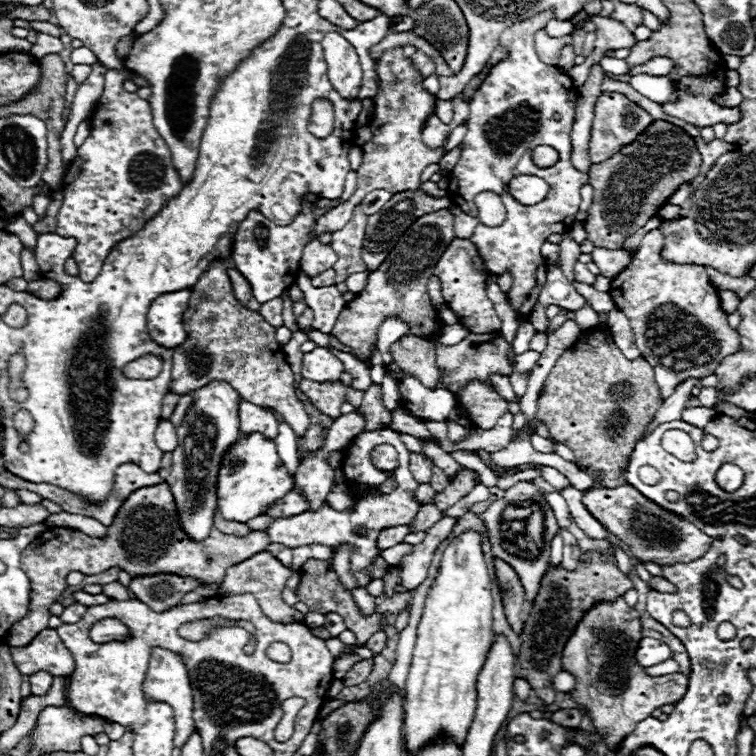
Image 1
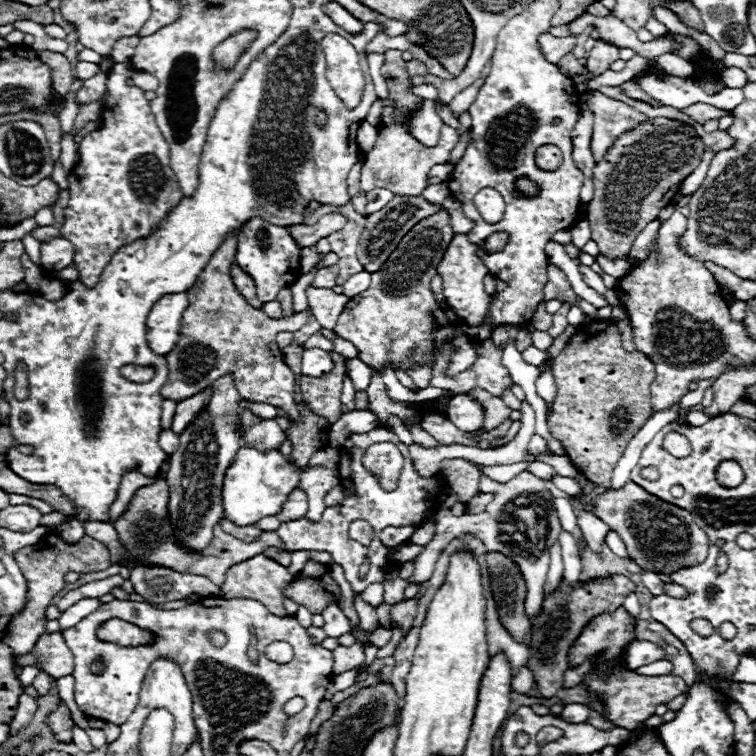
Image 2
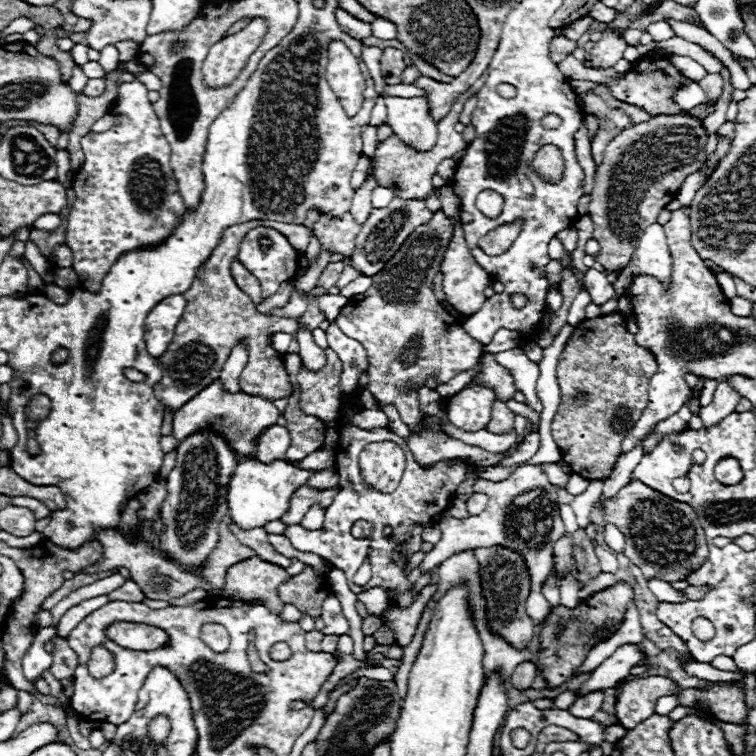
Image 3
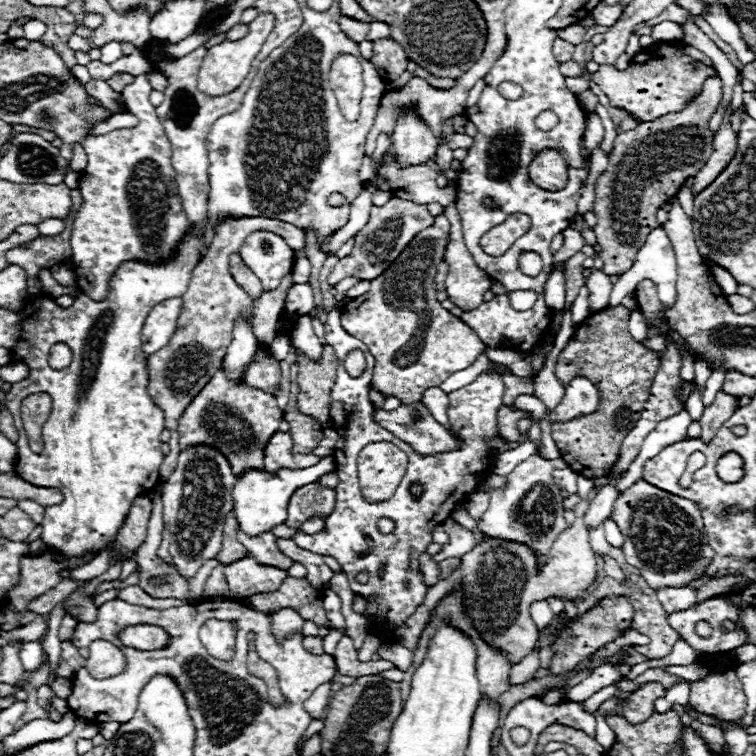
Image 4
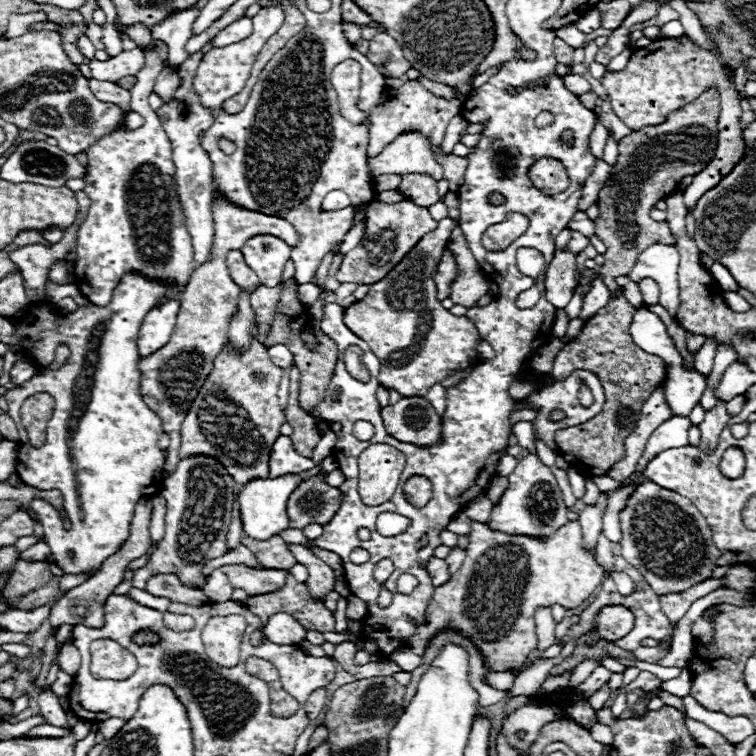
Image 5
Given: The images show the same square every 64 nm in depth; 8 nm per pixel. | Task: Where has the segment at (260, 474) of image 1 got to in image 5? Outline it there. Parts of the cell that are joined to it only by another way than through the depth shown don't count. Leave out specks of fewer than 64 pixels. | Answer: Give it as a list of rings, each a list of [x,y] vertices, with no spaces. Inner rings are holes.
[[[332,456],[324,458],[320,466],[304,472],[304,474],[298,474],[298,476],[282,476],[282,478],[266,478],[266,480],[252,480],[248,486],[244,486],[240,490],[240,496],[238,496],[238,502],[240,502],[240,516],[242,516],[242,526],[244,526],[244,534],[254,538],[254,540],[268,540],[270,536],[276,536],[280,534],[282,530],[288,528],[288,516],[286,516],[286,502],[288,502],[288,496],[292,494],[292,488],[296,488],[296,484],[300,484],[300,480],[304,476],[312,476],[312,472],[332,472],[336,470],[338,464]]]

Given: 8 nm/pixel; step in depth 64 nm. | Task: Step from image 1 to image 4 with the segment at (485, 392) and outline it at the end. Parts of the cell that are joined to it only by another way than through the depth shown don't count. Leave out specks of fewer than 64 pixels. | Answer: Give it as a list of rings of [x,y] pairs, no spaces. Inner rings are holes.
[[[504,406],[500,408],[500,434],[502,438],[506,438],[508,442],[518,440],[518,420],[528,418],[528,416],[520,416],[518,412],[514,412],[512,408]]]

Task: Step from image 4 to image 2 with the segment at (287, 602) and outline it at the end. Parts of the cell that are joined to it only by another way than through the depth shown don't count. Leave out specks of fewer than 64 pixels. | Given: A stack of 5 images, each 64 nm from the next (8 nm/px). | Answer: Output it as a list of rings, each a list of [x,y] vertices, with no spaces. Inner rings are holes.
[[[310,560],[304,570],[284,588],[284,596],[292,598],[300,606],[306,606],[312,614],[320,614],[328,602],[338,602],[340,588],[332,580],[326,564]]]

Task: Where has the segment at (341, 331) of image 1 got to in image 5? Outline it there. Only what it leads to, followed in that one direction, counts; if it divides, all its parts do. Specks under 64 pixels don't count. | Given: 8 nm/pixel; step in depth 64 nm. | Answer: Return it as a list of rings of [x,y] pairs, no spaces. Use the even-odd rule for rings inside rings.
[[[440,220],[438,228],[428,232],[384,280],[370,286],[364,300],[358,300],[344,312],[344,324],[376,352],[382,364],[380,384],[398,390],[402,396],[426,396],[434,382],[446,378],[456,368],[470,368],[478,360],[478,328],[466,316],[450,314],[436,298],[436,266],[454,228],[454,220]]]

